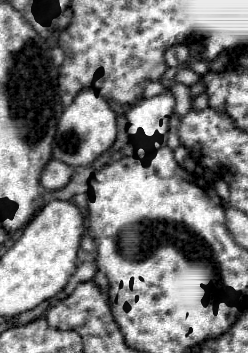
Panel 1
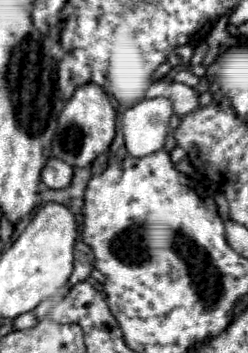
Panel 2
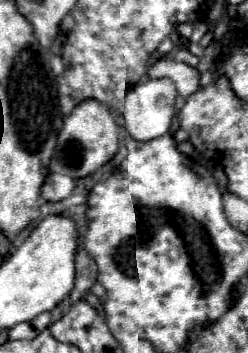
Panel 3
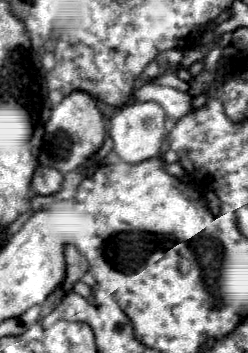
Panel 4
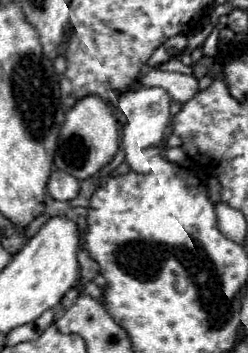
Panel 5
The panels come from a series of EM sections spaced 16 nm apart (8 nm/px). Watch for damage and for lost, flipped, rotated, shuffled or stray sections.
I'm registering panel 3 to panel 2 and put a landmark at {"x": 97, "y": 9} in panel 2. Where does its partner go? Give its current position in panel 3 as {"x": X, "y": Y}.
{"x": 97, "y": 25}

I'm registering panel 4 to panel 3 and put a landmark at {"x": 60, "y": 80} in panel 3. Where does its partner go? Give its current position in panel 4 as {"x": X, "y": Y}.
{"x": 50, "y": 75}

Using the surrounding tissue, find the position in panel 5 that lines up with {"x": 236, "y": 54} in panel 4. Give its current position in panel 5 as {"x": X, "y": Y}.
{"x": 233, "y": 37}

